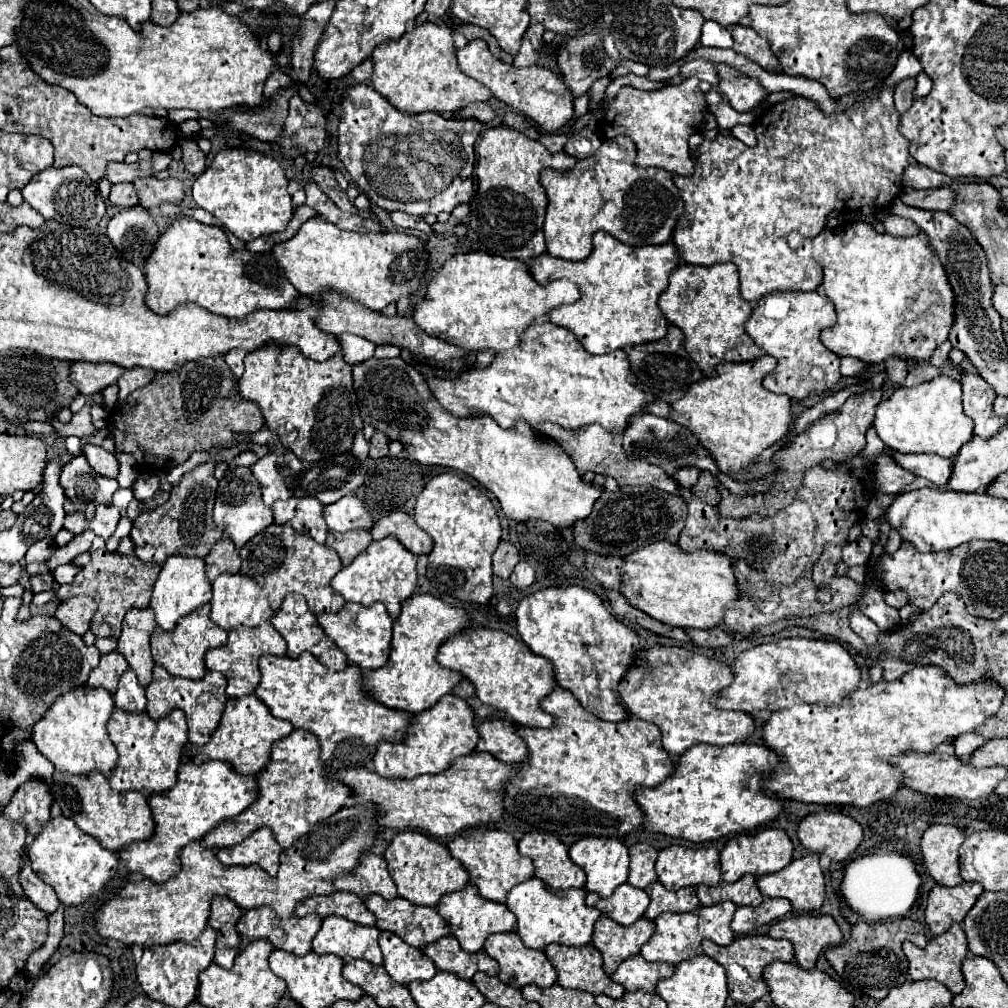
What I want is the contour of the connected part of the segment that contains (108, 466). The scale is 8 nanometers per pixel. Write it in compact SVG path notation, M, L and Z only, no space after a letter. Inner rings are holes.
M91 443L83 445L83 453L85 453L85 457L87 457L87 461L89 461L89 465L93 467L95 473L99 473L103 477L113 477L113 479L117 477L119 461L115 459L113 453L105 451L99 445L91 445Z

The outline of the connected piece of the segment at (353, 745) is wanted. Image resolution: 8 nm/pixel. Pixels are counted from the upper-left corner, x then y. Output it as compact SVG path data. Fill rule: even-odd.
M303 653L297 659L287 655L269 655L259 659L259 669L261 683L255 689L255 695L271 709L275 717L291 721L295 729L305 729L317 735L323 761L333 771L365 767L373 761L379 743L397 743L415 717L413 713L391 709L375 701L365 689L363 669L353 663L349 663L343 671L331 671L311 653Z

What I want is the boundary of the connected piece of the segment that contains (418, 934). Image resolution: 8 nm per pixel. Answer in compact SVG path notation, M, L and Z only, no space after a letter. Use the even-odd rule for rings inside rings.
M369 895L365 899L365 905L369 911L375 913L377 917L377 929L387 929L387 931L393 931L395 935L399 935L405 943L409 943L411 947L417 947L417 949L423 949L425 945L441 939L441 937L447 937L451 933L451 929L447 927L445 919L439 915L437 907L419 907L419 905L413 905L409 903L407 899L403 897L397 897L397 899L383 899L379 895Z

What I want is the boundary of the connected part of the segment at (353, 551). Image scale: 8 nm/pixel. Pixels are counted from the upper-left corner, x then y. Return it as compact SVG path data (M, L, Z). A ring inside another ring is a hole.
M355 529L349 533L329 531L325 545L339 553L343 565L349 565L361 551L365 551L369 547L371 541L373 541L371 531L363 531L363 529Z

